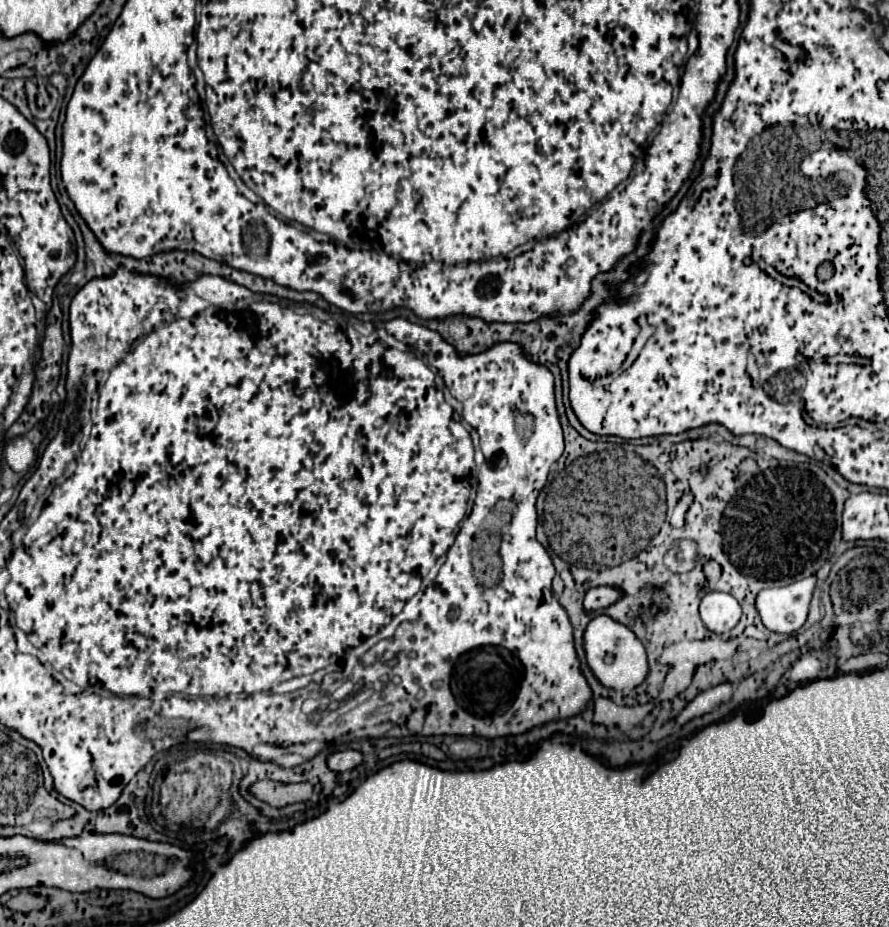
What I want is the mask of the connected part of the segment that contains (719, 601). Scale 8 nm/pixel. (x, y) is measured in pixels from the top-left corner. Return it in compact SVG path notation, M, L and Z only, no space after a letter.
M709 592L703 596L701 606L701 620L711 632L727 632L731 630L741 618L739 602L727 592Z

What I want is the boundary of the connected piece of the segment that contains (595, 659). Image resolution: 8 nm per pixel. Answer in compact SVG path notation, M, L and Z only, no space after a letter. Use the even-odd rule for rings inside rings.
M601 614L587 624L585 634L583 634L583 648L585 648L585 658L587 658L591 672L607 688L631 690L631 688L639 686L647 676L649 666L647 666L645 646L633 634L633 630L629 630L621 622L613 620L611 616Z

